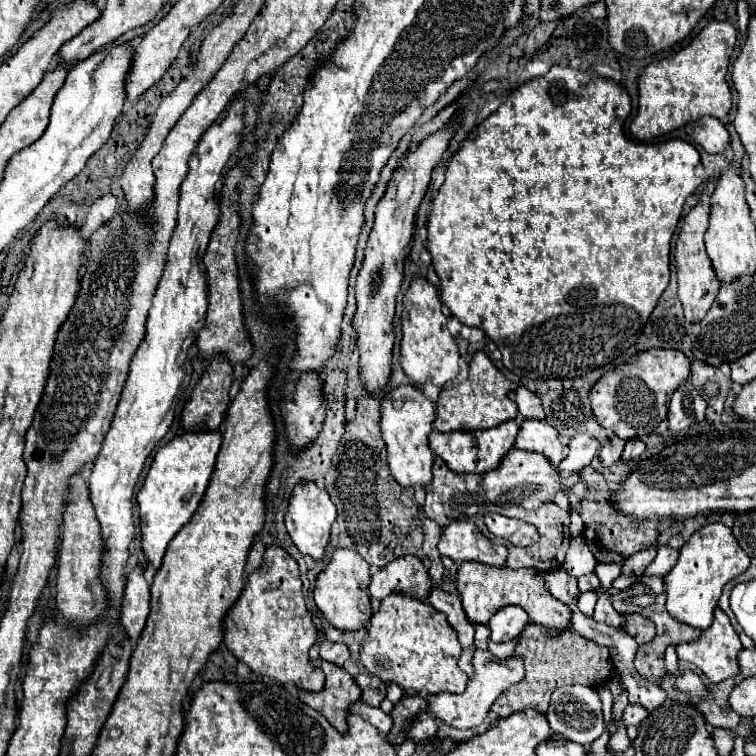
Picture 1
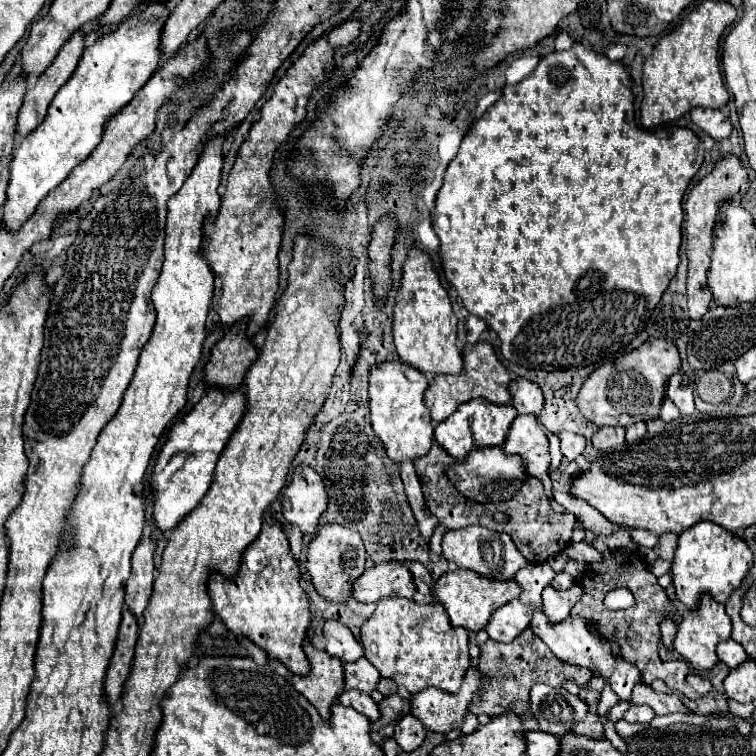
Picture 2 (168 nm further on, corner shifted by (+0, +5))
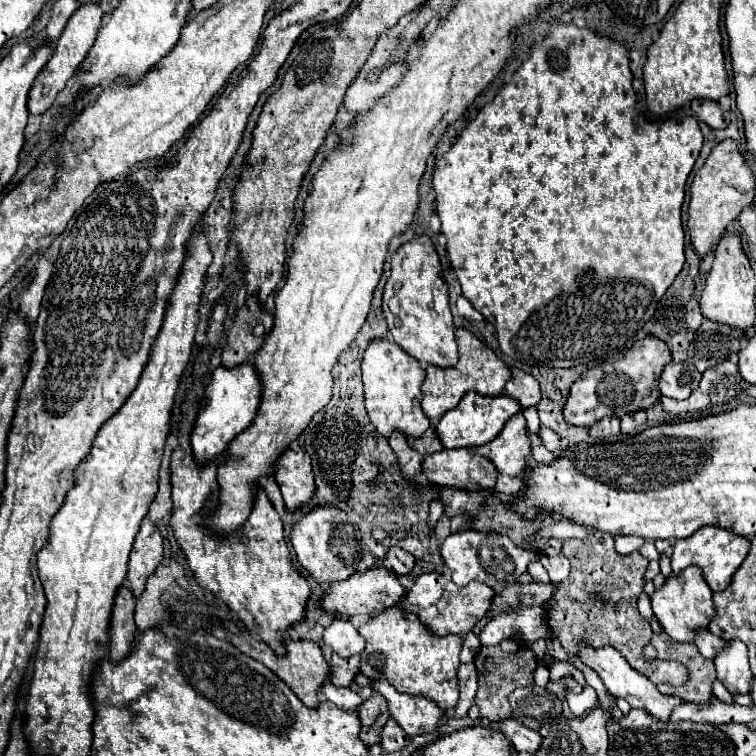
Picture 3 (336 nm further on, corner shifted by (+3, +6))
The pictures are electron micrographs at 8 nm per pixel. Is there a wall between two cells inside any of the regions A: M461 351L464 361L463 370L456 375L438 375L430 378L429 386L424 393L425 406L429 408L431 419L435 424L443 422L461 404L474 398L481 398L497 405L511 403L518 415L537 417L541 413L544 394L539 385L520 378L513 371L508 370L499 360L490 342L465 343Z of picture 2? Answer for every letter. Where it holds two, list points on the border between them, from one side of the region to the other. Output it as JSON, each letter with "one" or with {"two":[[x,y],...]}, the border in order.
{"A":{"two":[[518,377],[513,379],[507,387],[511,397],[510,402]]}}

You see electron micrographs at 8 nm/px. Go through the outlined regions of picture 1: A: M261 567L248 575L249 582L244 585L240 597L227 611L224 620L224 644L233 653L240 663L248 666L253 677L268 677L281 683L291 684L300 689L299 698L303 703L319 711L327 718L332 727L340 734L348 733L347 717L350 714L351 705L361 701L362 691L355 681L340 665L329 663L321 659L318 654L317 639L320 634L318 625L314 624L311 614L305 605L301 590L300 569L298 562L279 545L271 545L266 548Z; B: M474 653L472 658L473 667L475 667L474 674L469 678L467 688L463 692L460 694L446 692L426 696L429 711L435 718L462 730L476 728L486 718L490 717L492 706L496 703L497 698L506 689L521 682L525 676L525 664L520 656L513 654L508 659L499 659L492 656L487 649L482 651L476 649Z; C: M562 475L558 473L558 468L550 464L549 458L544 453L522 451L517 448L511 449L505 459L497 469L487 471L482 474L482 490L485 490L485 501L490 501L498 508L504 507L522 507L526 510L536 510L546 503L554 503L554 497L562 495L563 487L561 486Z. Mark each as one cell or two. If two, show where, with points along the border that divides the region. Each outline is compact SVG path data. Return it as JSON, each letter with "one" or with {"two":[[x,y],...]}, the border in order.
{"A":{"two":[[316,645],[309,651],[309,657],[324,674],[324,685],[318,692],[300,690]]},"B":"one","C":"one"}

